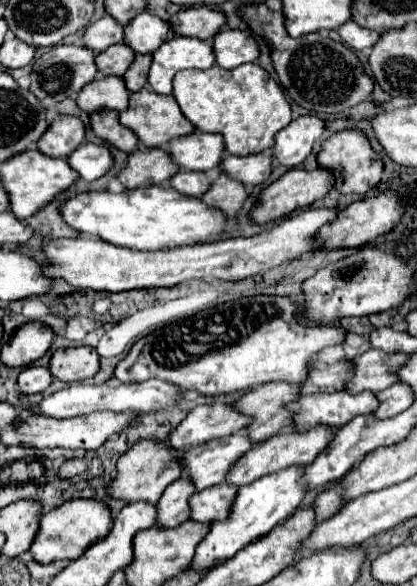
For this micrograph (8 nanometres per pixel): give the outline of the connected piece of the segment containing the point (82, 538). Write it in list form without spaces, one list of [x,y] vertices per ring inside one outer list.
[[[74,499],[66,501],[64,505],[48,511],[40,517],[38,535],[34,537],[30,545],[30,553],[34,561],[38,563],[50,563],[50,561],[74,561],[78,559],[86,547],[98,543],[98,539],[104,539],[110,533],[110,511],[104,503],[94,499]]]

